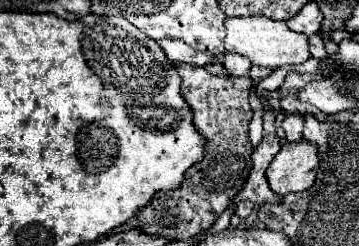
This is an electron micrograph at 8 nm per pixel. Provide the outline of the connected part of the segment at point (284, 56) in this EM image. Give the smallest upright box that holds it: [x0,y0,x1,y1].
[224,16,310,68]

